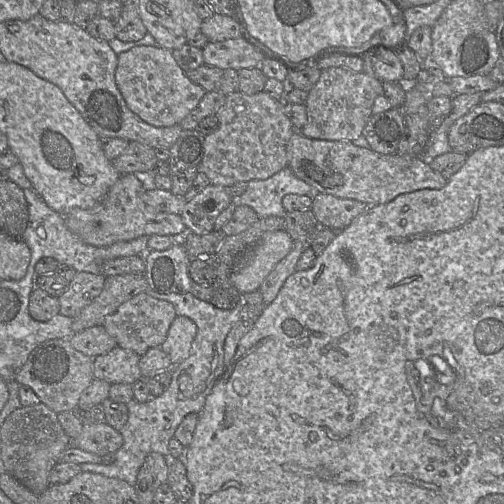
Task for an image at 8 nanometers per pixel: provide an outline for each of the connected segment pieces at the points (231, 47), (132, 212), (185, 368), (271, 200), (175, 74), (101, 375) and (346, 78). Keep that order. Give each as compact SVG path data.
M242 38L210 42L202 49L203 62L222 70L259 67L264 59L255 45Z
M122 174L96 206L70 210L63 216L64 223L84 243L96 247L110 246L141 236L174 236L186 229L180 214L156 212L148 207L142 200L145 191L142 183L133 174Z
M150 289L144 291L149 296L170 302L178 316L190 318L197 326L197 333L192 342L190 355L180 364L172 366L172 379L169 387L157 397L146 402L132 401L128 405L129 416L125 426L120 430L123 435L123 445L115 452L115 460L110 464L86 462L80 464L82 472L100 473L106 477L123 479L135 485L137 475L147 455L159 452L170 458L169 441L184 417L188 414L199 414L206 397L211 392L217 380L225 371L224 342L240 317L242 303L230 310L215 307L210 302L202 301L191 293L158 293Z
M286 166L264 180L250 180L245 192L233 203L251 207L259 218L277 216L284 218L286 210L282 199L287 194L307 195L312 199L319 193L316 189L299 179Z
M136 46L118 54L115 83L127 107L144 122L156 127L179 125L207 92L186 76L175 62L172 51L160 46Z
M115 347L93 359L93 376L109 384L134 384L143 379L139 368L140 355Z
M342 67L322 70L318 81L308 92L305 102L307 122L299 132L305 137L313 139L353 141L362 135L364 127L372 115L375 98L383 93L383 83L363 71L354 72Z

